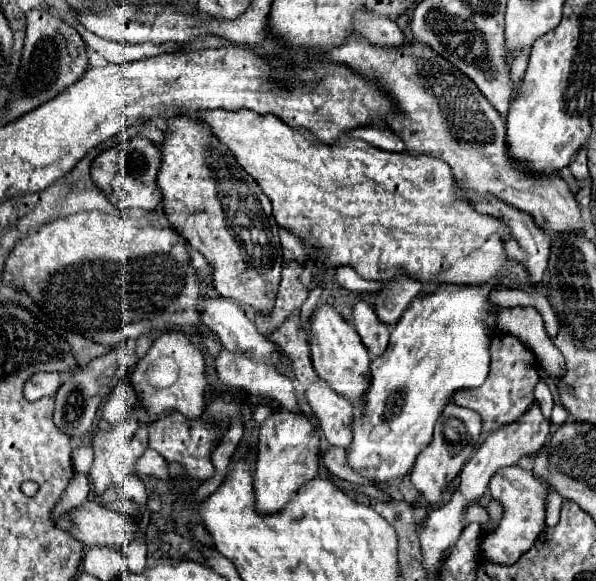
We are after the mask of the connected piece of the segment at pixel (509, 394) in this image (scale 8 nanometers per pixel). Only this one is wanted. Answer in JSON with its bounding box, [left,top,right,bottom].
[453,332,539,436]

